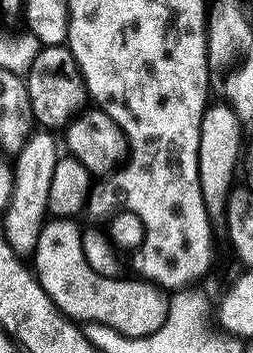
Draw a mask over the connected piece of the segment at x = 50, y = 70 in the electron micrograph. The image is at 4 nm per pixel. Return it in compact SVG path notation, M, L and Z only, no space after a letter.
M66 45L43 46L25 73L31 117L40 127L59 132L68 127L88 105L87 81Z

